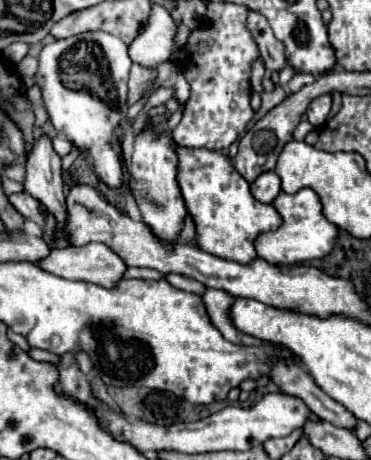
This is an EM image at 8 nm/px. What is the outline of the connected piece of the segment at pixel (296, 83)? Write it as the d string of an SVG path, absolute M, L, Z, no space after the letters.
M296 73L296 75L288 81L288 89L290 89L290 93L296 93L296 91L300 91L304 85L310 85L310 83L314 83L314 81L316 81L316 77L314 77L314 75Z

